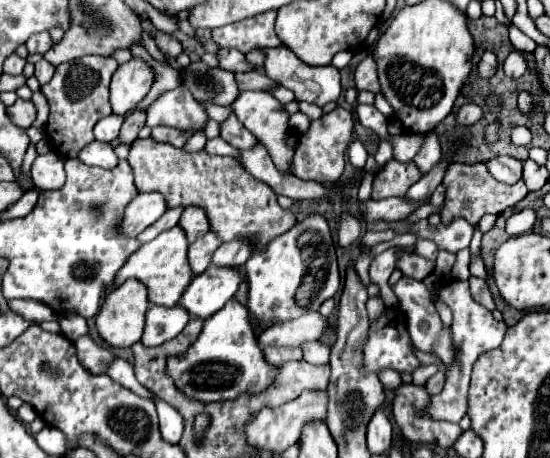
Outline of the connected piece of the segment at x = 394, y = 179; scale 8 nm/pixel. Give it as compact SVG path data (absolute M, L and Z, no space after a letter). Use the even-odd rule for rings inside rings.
M390 160L376 176L374 176L374 192L372 198L374 200L382 200L382 198L392 198L392 196L404 196L404 192L408 192L408 188L420 180L422 172L416 170L414 162L400 162L400 160Z

